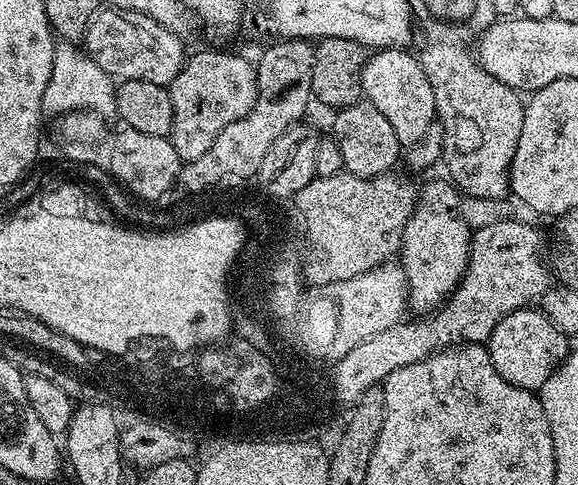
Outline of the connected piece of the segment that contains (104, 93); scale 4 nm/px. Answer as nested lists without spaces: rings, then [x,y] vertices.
[[[55,43],[52,78],[48,78],[48,87],[44,89],[42,110],[51,118],[64,116],[67,112],[94,112],[103,118],[113,117],[116,113],[116,81],[100,70],[92,57],[83,54],[75,43]]]

